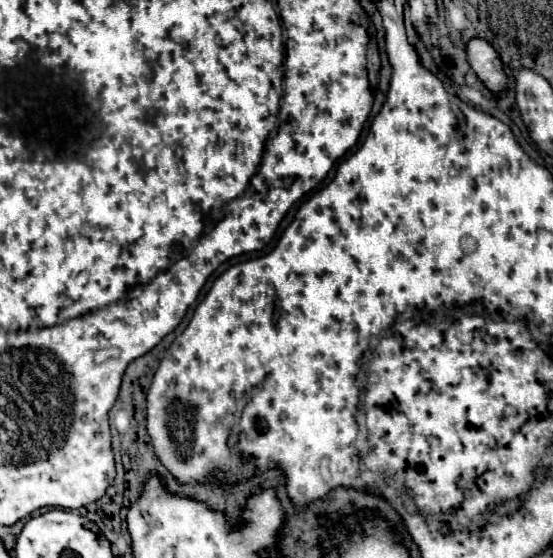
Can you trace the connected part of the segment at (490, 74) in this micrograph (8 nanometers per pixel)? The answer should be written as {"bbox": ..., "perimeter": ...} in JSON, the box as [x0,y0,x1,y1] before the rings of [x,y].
{"bbox":[467,39,507,97],"perimeter":[[[471,39],[467,43],[467,57],[469,57],[471,69],[483,81],[483,85],[493,95],[501,97],[507,87],[507,75],[503,71],[503,63],[499,61],[499,55],[495,53],[495,49],[483,39]]]}

